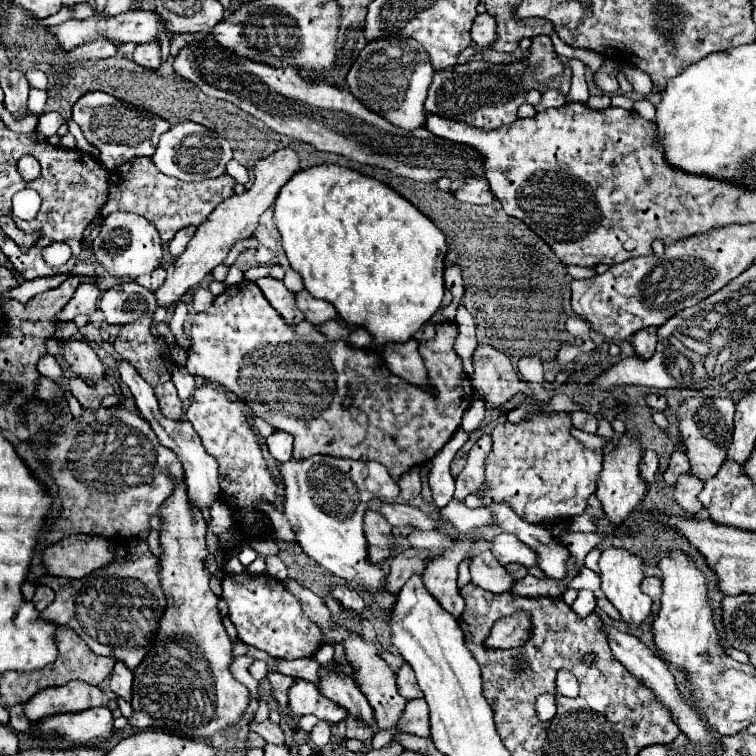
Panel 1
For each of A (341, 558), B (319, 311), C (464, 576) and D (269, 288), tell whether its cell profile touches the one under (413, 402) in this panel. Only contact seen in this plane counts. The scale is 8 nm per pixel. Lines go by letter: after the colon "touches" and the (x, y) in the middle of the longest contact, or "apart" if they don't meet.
A: touches (350, 459)
B: touches (310, 322)
C: apart
D: touches (272, 306)

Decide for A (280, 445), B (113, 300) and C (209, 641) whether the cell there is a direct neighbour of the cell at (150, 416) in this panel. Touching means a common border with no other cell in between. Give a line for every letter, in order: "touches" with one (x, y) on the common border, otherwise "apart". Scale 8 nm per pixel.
A: apart
B: apart
C: touches (190, 498)

